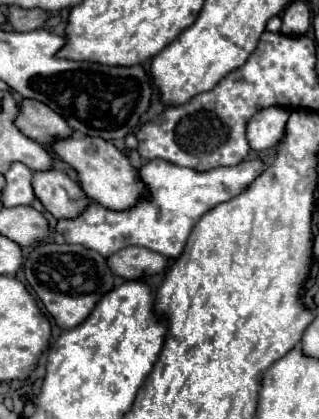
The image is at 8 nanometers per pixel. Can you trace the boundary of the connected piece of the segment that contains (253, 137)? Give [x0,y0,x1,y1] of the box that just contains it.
[247,108,289,152]

